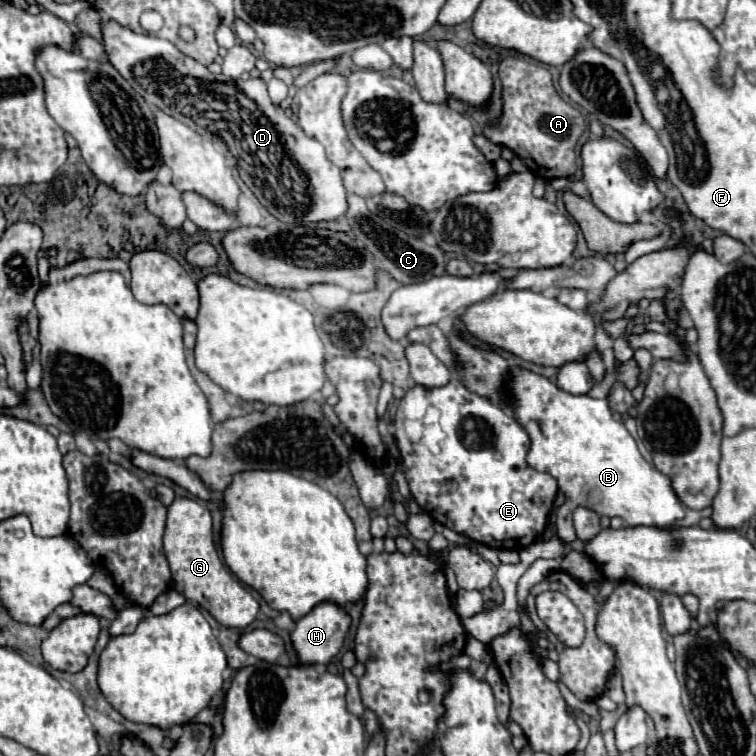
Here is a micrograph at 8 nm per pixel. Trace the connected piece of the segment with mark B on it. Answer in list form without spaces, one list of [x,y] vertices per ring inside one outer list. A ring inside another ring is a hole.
[[[521,367],[511,369],[511,395],[515,395],[515,407],[511,407],[515,419],[529,433],[531,439],[527,465],[531,465],[537,471],[545,471],[553,475],[559,483],[559,489],[565,495],[565,503],[555,511],[557,535],[563,541],[571,543],[577,538],[571,529],[571,513],[575,507],[587,507],[607,517],[621,517],[627,521],[629,527],[637,527],[637,525],[673,527],[675,521],[685,515],[685,507],[673,493],[669,477],[659,473],[641,457],[635,439],[625,429],[625,425],[613,417],[607,399],[593,399],[589,395],[565,393],[547,377]]]

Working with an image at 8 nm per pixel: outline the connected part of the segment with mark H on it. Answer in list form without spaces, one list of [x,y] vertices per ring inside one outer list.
[[[331,601],[317,603],[307,615],[303,615],[297,621],[295,629],[291,631],[291,639],[297,649],[299,659],[303,663],[311,663],[311,665],[327,665],[341,651],[349,627],[351,627],[351,615],[345,607],[331,603]]]

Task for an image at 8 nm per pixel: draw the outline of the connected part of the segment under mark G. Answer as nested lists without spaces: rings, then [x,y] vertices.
[[[177,497],[167,509],[167,525],[163,535],[163,551],[171,567],[173,587],[207,609],[221,625],[243,629],[255,621],[259,613],[257,599],[241,585],[241,581],[223,565],[211,531],[209,509],[187,497]]]

